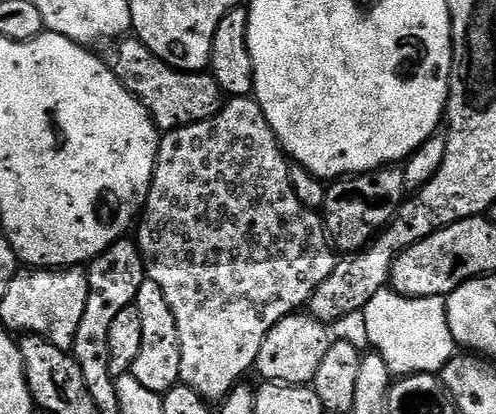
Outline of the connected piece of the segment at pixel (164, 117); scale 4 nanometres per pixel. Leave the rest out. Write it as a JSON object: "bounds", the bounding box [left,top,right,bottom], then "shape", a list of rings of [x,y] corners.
{"bounds":[108,36,224,131],"shape":[[[123,36],[113,43],[114,51],[108,57],[108,65],[114,75],[148,108],[159,131],[175,130],[191,126],[200,120],[208,120],[222,111],[224,95],[213,74],[199,72],[190,74],[187,70],[174,70],[160,60],[146,45],[133,36]]]}

